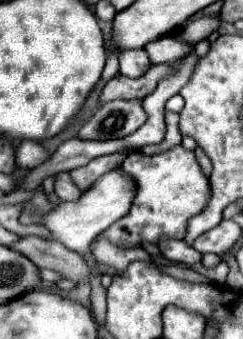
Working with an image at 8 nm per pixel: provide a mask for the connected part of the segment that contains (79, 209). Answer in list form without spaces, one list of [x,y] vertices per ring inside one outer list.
[[[111,170],[109,174],[101,176],[93,186],[89,186],[81,198],[77,202],[61,202],[59,206],[55,206],[45,218],[43,218],[43,226],[47,226],[51,230],[51,240],[57,240],[61,244],[65,244],[67,248],[79,252],[89,264],[93,264],[93,256],[89,254],[89,248],[85,246],[85,242],[93,242],[95,236],[99,236],[103,230],[107,230],[113,222],[117,222],[117,218],[125,216],[131,208],[131,202],[135,198],[135,180],[131,180],[131,176],[127,176],[123,170]]]

